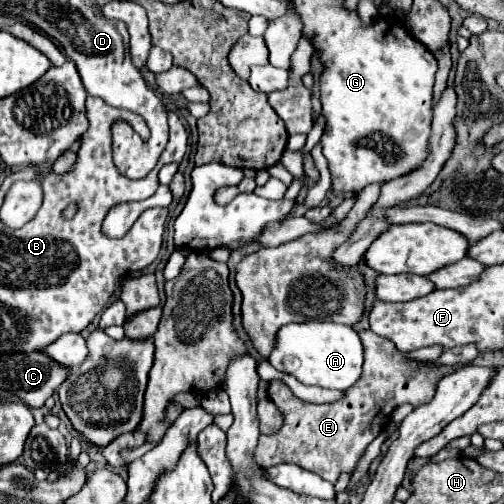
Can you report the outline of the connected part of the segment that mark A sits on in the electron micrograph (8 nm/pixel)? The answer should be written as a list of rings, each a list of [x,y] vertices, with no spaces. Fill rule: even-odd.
[[[327,321],[289,323],[279,329],[275,347],[269,355],[269,363],[287,375],[293,375],[303,385],[317,385],[325,389],[345,391],[361,377],[363,347],[361,339],[349,325],[337,325]]]

